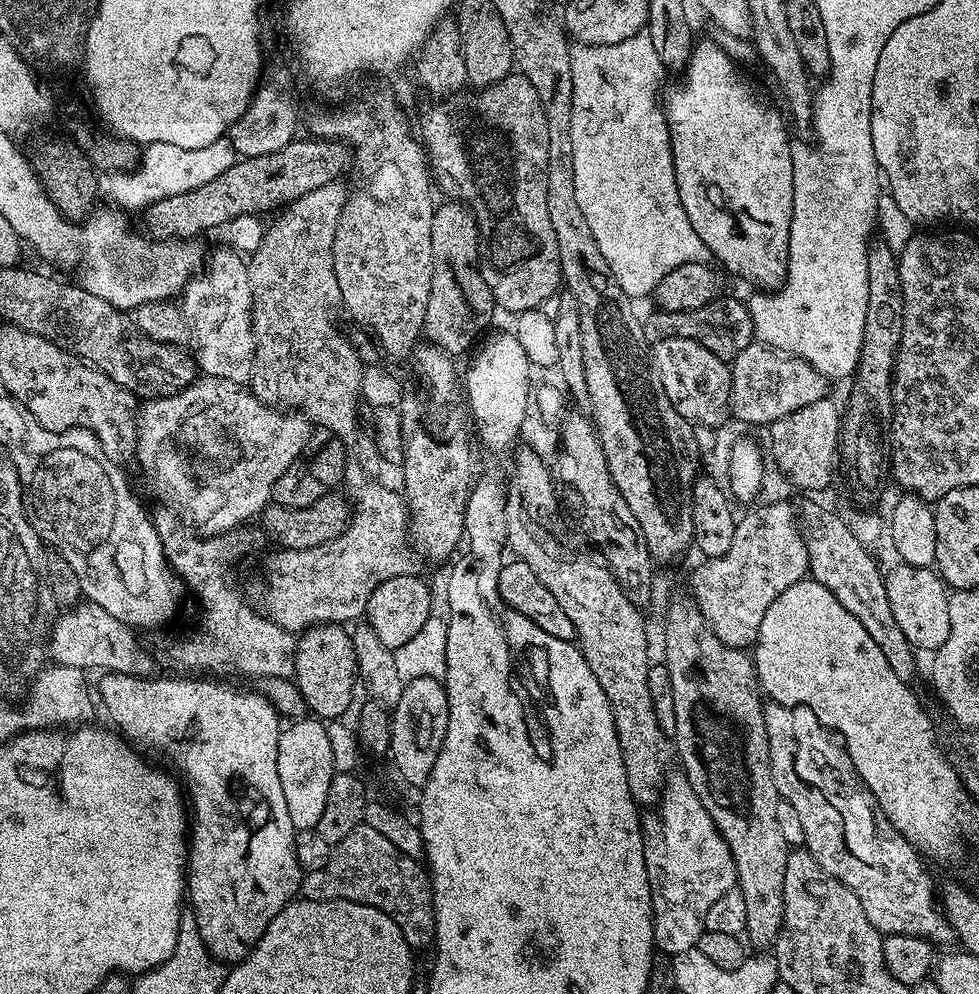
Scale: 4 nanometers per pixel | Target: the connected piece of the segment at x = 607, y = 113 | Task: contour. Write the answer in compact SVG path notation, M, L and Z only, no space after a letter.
M646 34L626 38L626 42L613 44L582 44L572 49L572 81L574 82L574 98L572 99L572 117L570 118L570 138L574 142L574 195L578 198L578 210L586 218L586 226L590 226L590 234L594 234L594 242L602 250L606 262L610 266L612 276L622 286L622 290L633 298L655 293L658 282L664 275L686 262L705 262L709 259L708 247L694 234L694 226L690 226L690 218L686 218L686 210L682 208L682 198L678 194L678 182L672 157L672 135L668 133L668 119L664 117L661 101L656 101L656 91L660 88L660 79L666 75L664 63L660 61L658 50L654 50L654 42Z

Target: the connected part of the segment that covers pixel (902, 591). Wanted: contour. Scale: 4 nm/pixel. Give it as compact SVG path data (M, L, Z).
M897 563L897 568L885 575L886 598L890 598L890 611L898 621L902 634L921 653L935 653L946 642L950 634L950 606L948 597L950 589L940 577L940 573L931 567Z

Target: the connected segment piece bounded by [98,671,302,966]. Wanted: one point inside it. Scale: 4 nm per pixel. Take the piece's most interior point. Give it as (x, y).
(242, 870)

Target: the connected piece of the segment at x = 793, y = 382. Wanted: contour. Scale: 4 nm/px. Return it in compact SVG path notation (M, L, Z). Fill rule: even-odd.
M753 342L730 362L732 369L732 393L728 399L731 415L736 415L744 424L770 426L778 418L810 406L810 402L825 399L824 392L829 381L806 361L794 356L785 356L768 345Z

